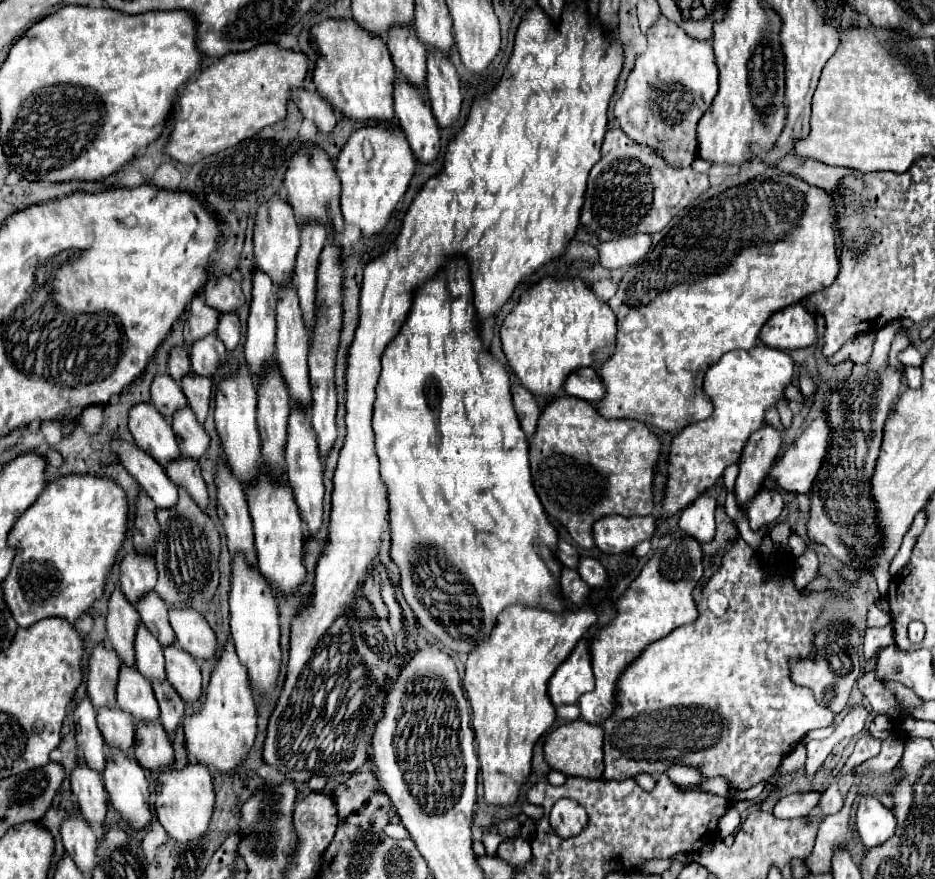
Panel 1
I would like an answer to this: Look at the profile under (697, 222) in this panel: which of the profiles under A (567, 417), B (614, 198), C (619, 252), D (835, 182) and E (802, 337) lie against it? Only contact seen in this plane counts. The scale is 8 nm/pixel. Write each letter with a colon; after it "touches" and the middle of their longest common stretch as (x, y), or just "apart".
A: touches (618, 418)
B: touches (688, 208)
C: touches (639, 261)
D: touches (803, 179)
E: touches (774, 314)

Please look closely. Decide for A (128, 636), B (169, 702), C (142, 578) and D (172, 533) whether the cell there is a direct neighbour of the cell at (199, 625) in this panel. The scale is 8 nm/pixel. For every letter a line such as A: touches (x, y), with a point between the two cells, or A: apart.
A: apart
B: apart
C: apart
D: touches (186, 608)

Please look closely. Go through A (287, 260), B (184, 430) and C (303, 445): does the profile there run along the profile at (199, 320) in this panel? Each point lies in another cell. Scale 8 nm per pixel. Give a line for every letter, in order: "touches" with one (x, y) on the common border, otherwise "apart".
A: apart
B: apart
C: apart

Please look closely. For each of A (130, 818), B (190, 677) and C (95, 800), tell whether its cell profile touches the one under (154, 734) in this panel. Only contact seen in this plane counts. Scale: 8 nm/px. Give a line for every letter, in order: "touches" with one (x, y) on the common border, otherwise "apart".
A: touches (138, 763)
B: apart
C: apart

